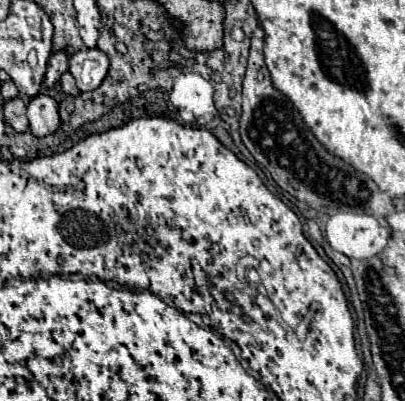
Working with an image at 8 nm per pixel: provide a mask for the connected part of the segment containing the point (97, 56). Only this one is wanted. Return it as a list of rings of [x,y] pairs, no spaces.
[[[81,47],[69,57],[69,71],[81,91],[93,91],[101,85],[109,69],[109,59],[101,49]]]

